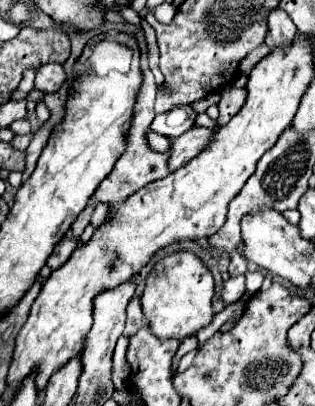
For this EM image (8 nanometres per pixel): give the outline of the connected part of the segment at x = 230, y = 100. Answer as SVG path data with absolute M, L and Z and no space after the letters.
M230 87L228 91L222 93L222 99L218 103L218 109L220 109L220 117L218 117L218 123L224 125L228 123L244 105L246 101L246 89L236 89L236 87Z

